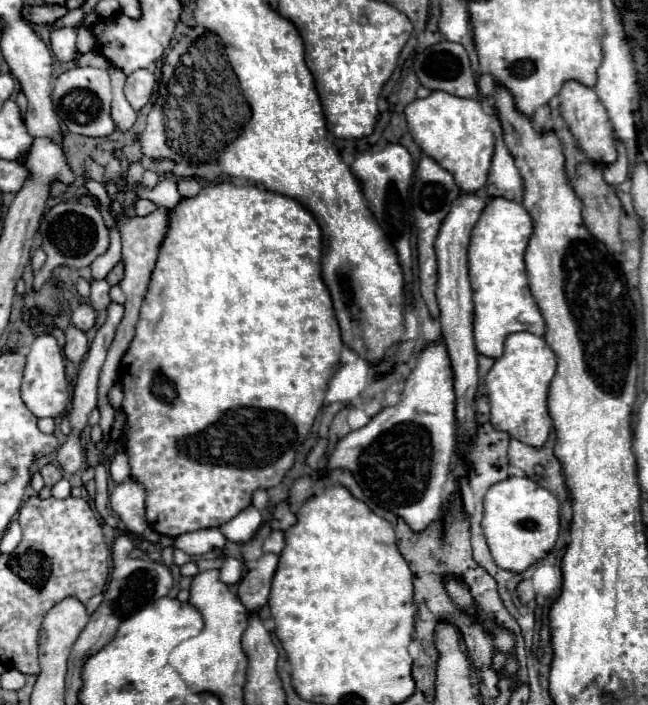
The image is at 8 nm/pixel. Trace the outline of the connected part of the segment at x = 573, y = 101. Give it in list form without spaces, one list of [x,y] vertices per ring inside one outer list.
[[[570,80],[562,86],[560,94],[560,112],[562,118],[566,120],[574,140],[578,142],[578,146],[586,152],[586,156],[590,160],[594,160],[596,164],[610,164],[616,160],[616,148],[614,148],[614,132],[612,132],[612,124],[610,118],[606,114],[606,108],[602,106],[602,102],[598,100],[596,92],[576,80]]]

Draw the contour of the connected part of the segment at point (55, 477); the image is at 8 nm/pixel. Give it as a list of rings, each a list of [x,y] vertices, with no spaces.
[[[46,464],[46,466],[42,466],[40,472],[42,472],[42,478],[44,478],[44,484],[46,484],[46,486],[54,486],[54,484],[62,478],[60,468],[56,468],[54,464]]]

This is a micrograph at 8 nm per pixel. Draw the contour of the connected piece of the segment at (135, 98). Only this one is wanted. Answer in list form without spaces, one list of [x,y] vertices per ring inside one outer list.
[[[136,70],[128,76],[124,86],[124,96],[134,110],[140,110],[150,100],[154,84],[156,84],[156,78],[150,70]]]

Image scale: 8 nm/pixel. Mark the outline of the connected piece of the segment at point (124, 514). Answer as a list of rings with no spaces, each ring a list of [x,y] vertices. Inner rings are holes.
[[[126,478],[122,484],[118,484],[110,494],[110,506],[114,514],[126,524],[128,532],[142,536],[148,530],[148,522],[144,518],[144,488],[132,478]]]

